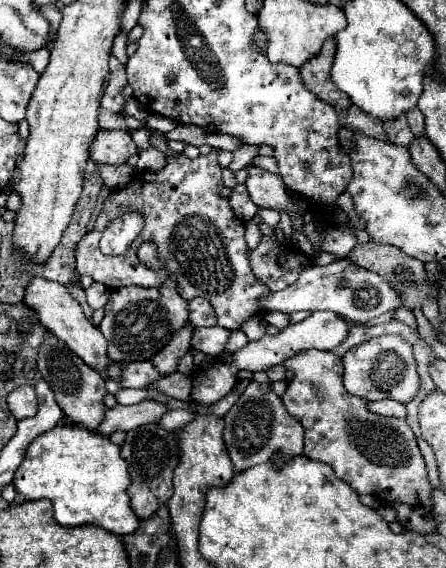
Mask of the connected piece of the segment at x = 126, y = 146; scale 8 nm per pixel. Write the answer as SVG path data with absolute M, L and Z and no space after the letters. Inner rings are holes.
M99 130L91 144L91 158L99 164L125 164L133 154L137 154L137 146L125 130Z

